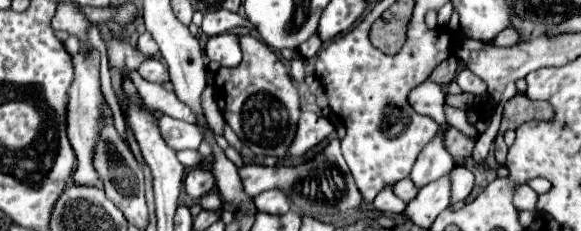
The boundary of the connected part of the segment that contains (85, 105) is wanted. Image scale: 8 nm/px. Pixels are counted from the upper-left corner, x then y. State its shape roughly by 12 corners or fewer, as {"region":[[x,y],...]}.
{"region":[[100,55],[74,57],[68,139],[74,181],[98,179],[92,147],[100,133]]}

